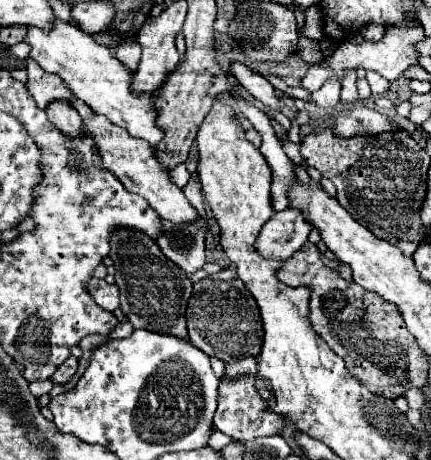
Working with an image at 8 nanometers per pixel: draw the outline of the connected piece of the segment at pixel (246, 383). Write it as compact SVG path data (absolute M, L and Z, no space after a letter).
M244 374L236 380L222 380L218 386L218 408L214 414L216 430L232 436L234 440L254 440L260 436L278 436L290 422L286 416L270 412L268 402L256 388L256 374Z

